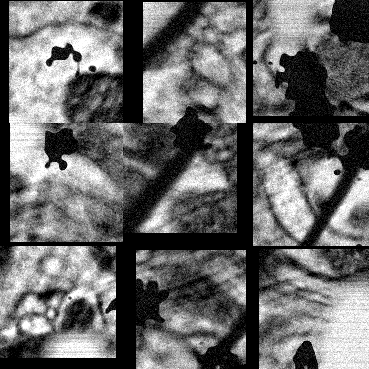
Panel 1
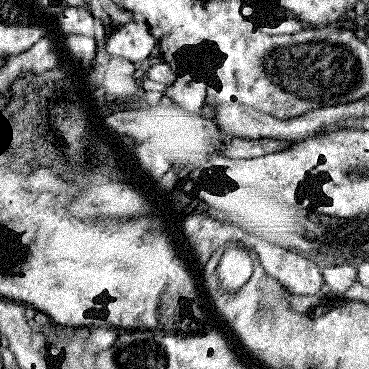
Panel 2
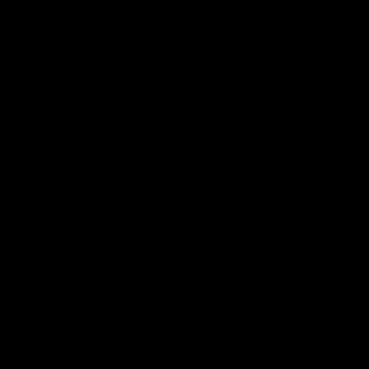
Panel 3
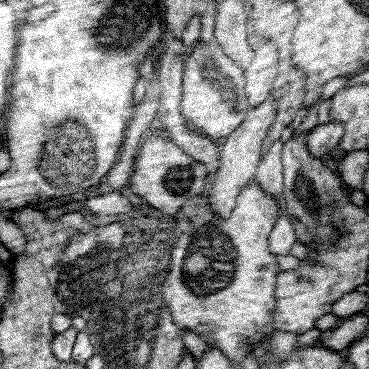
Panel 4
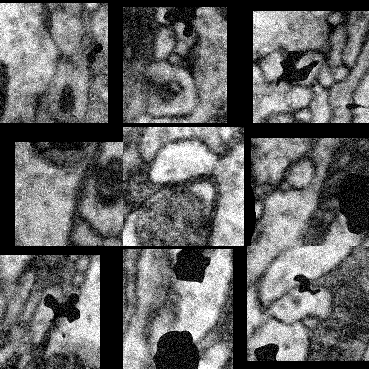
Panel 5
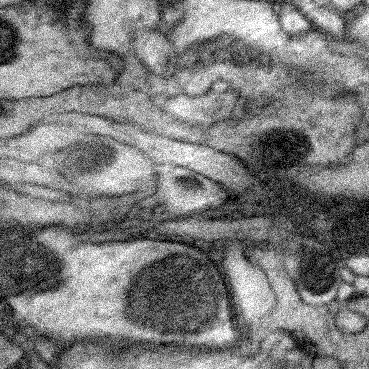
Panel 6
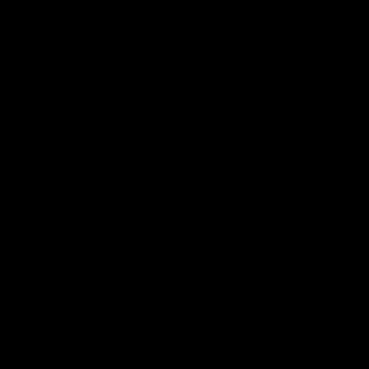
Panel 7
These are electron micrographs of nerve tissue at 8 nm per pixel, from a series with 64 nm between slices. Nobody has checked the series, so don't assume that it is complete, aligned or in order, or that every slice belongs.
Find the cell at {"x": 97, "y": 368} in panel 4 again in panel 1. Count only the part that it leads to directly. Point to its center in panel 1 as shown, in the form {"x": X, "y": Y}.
{"x": 9, "y": 331}

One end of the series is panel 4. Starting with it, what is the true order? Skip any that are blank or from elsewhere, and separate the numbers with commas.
4, 6, 1, 5, 2

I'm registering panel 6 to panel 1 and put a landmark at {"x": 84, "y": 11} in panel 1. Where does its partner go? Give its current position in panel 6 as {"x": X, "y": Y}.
{"x": 18, "y": 109}

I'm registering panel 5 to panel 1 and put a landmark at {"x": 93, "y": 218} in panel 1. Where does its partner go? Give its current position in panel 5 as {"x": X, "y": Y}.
{"x": 161, "y": 307}

